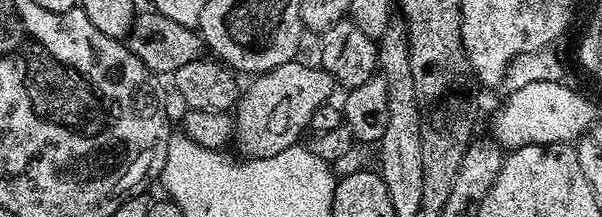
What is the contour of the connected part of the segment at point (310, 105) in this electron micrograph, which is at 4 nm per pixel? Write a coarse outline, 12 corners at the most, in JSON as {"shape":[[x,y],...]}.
{"shape":[[293,59],[234,106],[235,148],[269,157],[301,140],[334,82]]}

